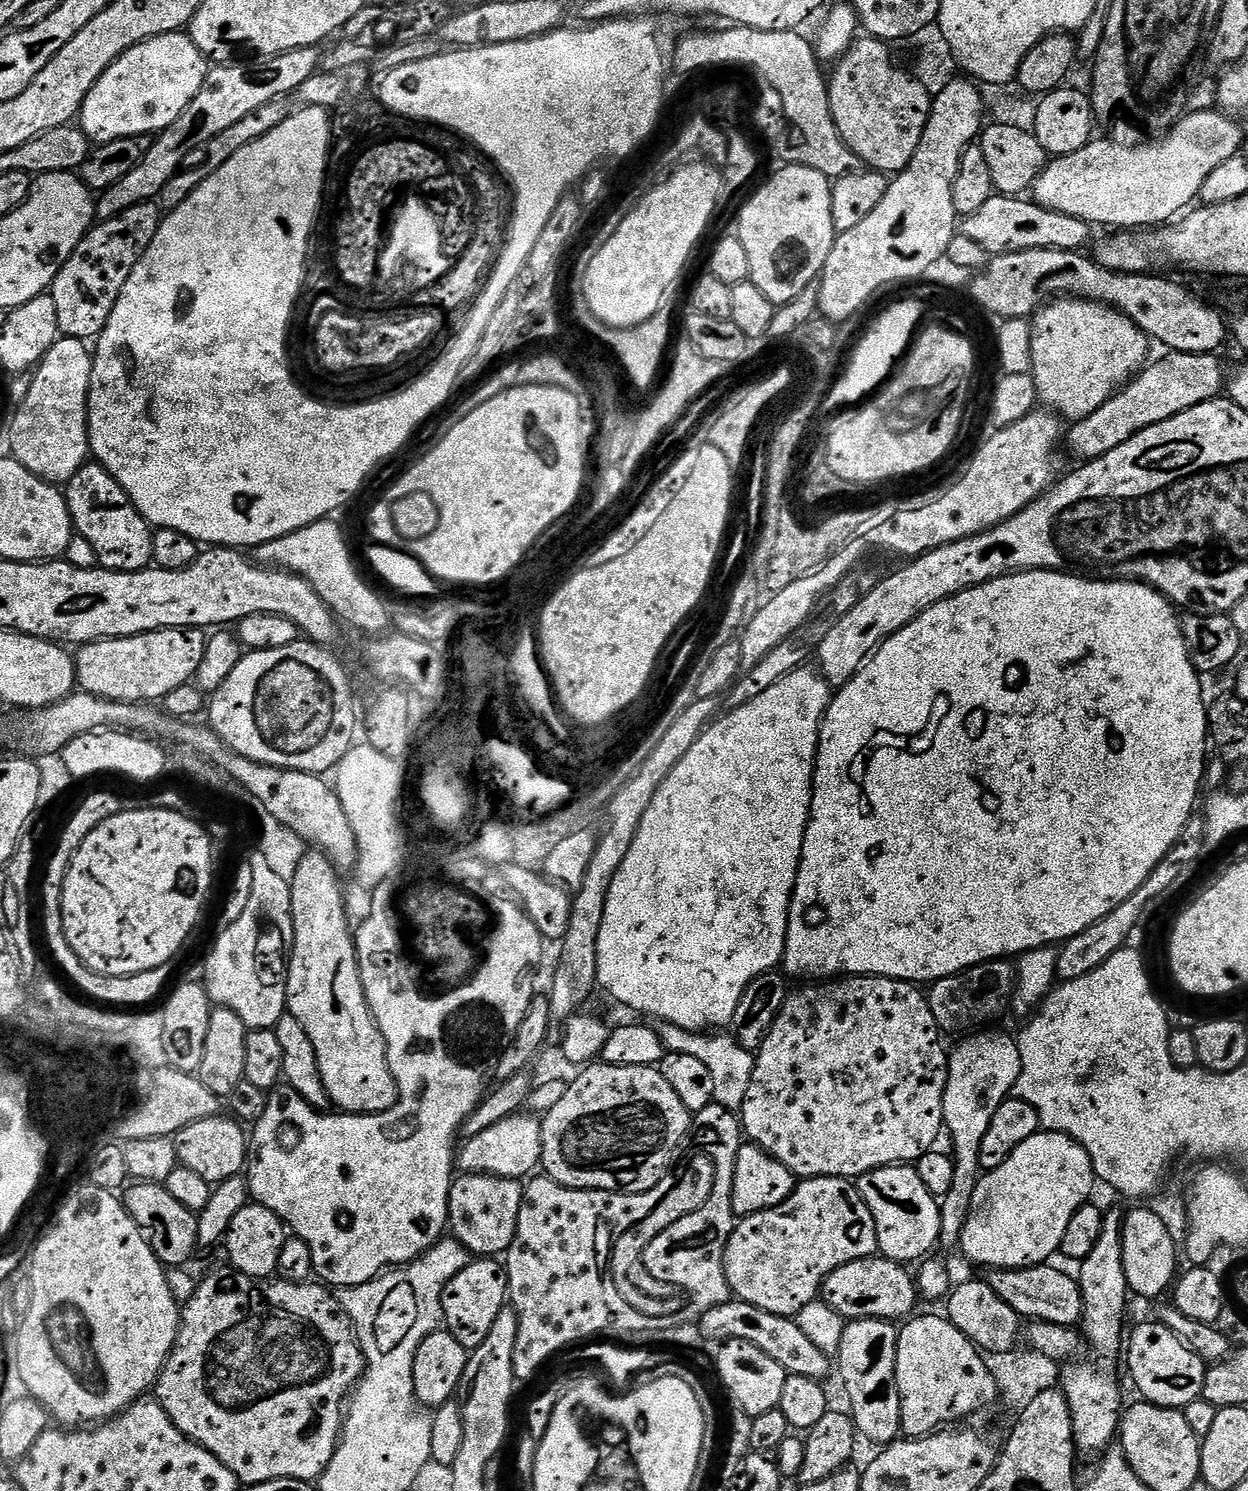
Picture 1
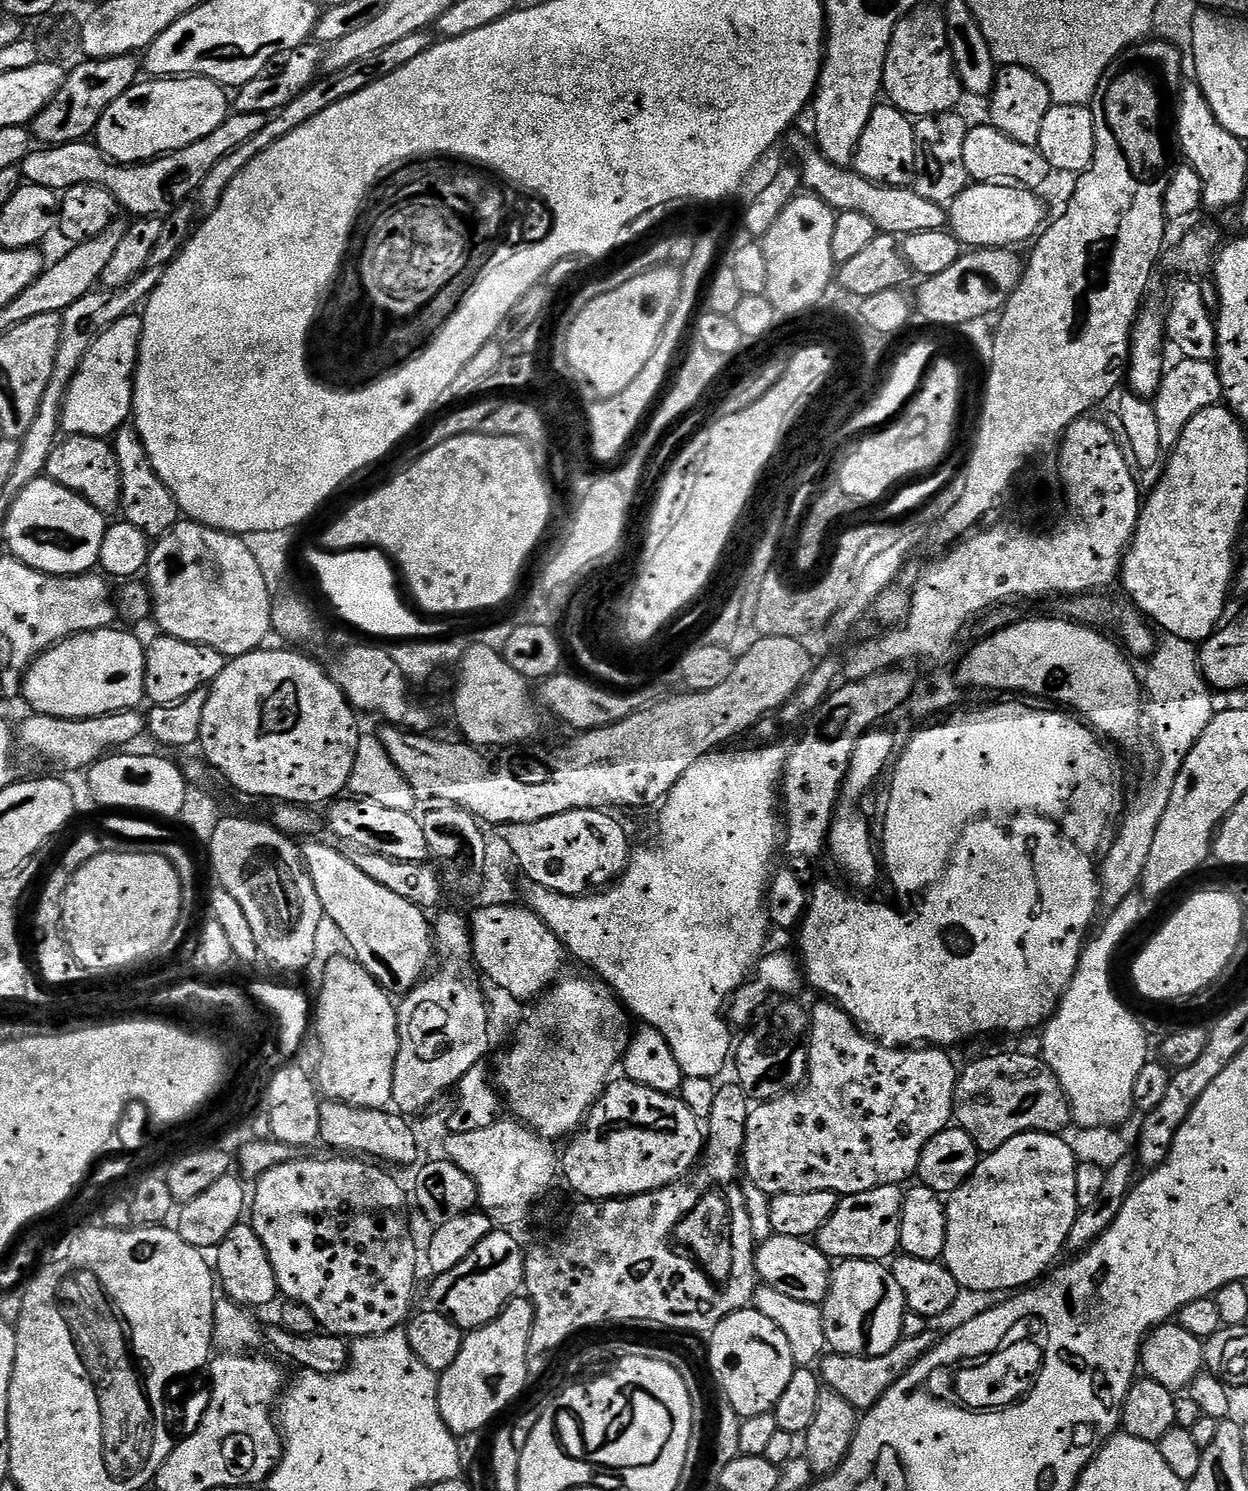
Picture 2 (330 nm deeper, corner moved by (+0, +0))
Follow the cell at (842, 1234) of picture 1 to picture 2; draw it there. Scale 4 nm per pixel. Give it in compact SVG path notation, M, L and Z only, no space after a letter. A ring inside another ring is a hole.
M899 1184L878 1186L862 1194L843 1197L830 1219L814 1237L816 1247L824 1251L829 1261L879 1260L887 1261L901 1251L902 1212L905 1189Z

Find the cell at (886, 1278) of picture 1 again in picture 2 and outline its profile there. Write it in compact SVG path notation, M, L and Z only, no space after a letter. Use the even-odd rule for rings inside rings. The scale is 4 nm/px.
M769 1235L769 1240L756 1250L756 1270L759 1279L774 1290L795 1298L797 1302L823 1305L832 1285L832 1269L824 1251L816 1247L811 1239L803 1236Z

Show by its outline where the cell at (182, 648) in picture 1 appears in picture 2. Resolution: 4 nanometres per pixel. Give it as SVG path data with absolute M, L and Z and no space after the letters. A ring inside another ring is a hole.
M157 635L153 644L146 648L146 682L144 695L153 705L173 704L199 688L210 686L222 674L226 658L210 646L186 642L182 638Z

